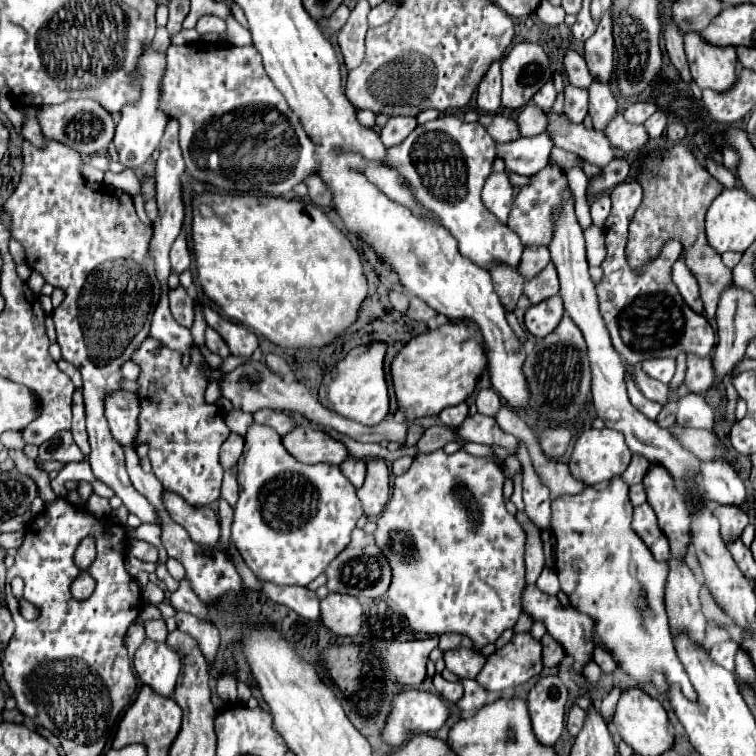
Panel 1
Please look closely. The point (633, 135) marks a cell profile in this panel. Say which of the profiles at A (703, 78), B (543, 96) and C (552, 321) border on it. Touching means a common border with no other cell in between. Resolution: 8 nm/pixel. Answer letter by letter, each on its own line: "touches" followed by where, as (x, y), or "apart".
A: apart
B: apart
C: apart

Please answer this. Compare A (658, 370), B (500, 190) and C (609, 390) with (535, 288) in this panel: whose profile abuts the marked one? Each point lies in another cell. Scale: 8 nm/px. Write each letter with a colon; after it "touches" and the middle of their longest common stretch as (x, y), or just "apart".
A: apart
B: apart
C: touches (557, 275)

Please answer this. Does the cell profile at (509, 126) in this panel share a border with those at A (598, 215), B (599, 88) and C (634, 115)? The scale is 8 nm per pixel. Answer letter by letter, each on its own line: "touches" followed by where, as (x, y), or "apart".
A: apart
B: apart
C: apart

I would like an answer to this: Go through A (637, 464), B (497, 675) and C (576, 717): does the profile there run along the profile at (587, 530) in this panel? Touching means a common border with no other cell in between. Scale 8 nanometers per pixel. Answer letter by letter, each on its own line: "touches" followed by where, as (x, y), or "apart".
A: touches (624, 481)
B: apart
C: apart

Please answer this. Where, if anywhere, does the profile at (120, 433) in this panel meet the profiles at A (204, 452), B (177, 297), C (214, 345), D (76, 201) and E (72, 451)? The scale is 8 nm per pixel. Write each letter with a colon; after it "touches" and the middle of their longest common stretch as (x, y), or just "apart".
A: touches (136, 418)
B: apart
C: apart
D: touches (106, 419)
E: apart

